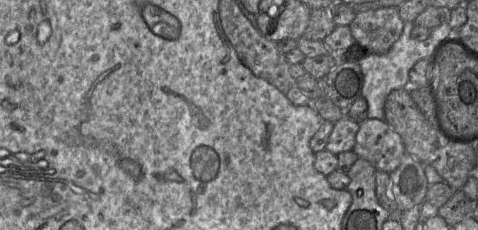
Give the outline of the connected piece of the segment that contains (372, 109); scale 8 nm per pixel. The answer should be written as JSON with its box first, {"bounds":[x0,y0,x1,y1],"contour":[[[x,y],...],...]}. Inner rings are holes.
{"bounds":[358,21,458,120],"contour":[[[445,21],[440,26],[431,29],[431,34],[427,39],[419,41],[413,39],[411,35],[415,26],[415,22],[405,22],[400,38],[388,52],[369,54],[358,61],[364,77],[362,98],[368,103],[368,119],[385,120],[384,105],[387,96],[397,89],[409,89],[409,73],[414,65],[419,60],[433,58],[447,40],[458,36]]]}

